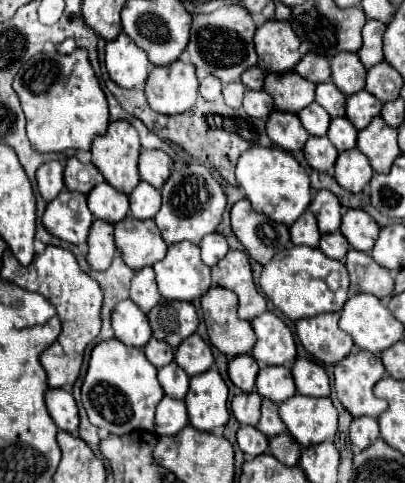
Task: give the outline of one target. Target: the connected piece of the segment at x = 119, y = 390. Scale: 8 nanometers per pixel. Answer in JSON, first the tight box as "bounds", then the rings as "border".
{"bounds":[81,338,163,434],"border":[[[117,338],[97,344],[89,358],[89,368],[81,386],[81,402],[89,422],[105,428],[111,434],[129,434],[133,430],[153,432],[155,406],[163,398],[163,388],[157,382],[157,368],[145,358],[141,348],[131,348]]]}

